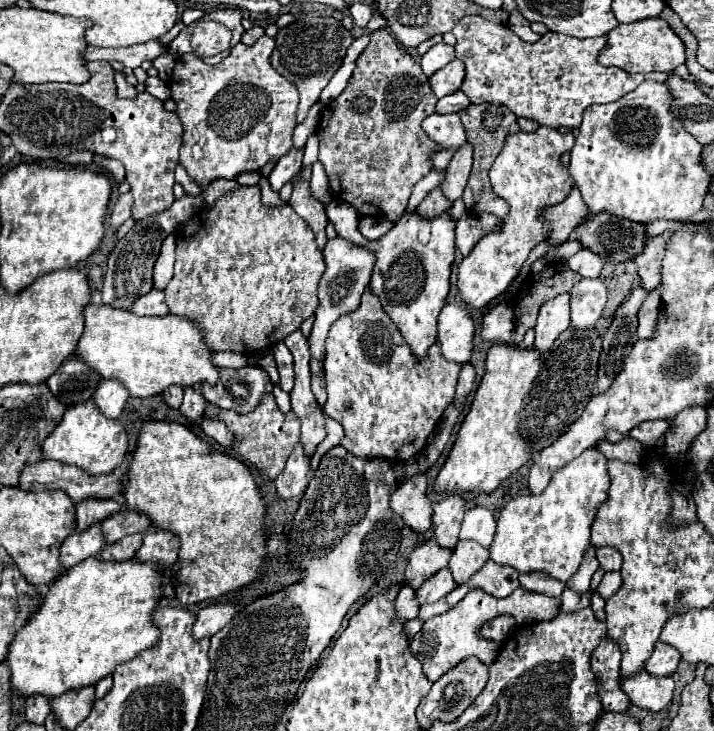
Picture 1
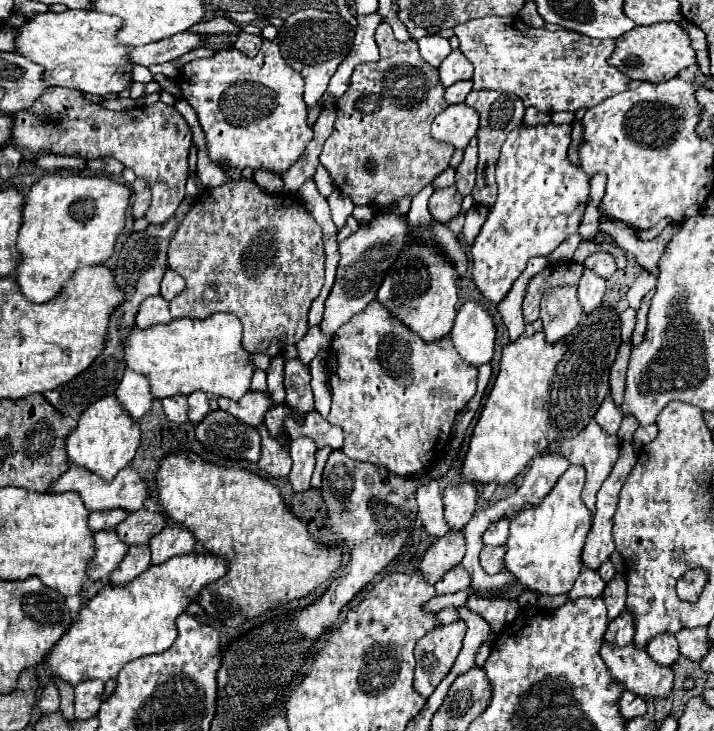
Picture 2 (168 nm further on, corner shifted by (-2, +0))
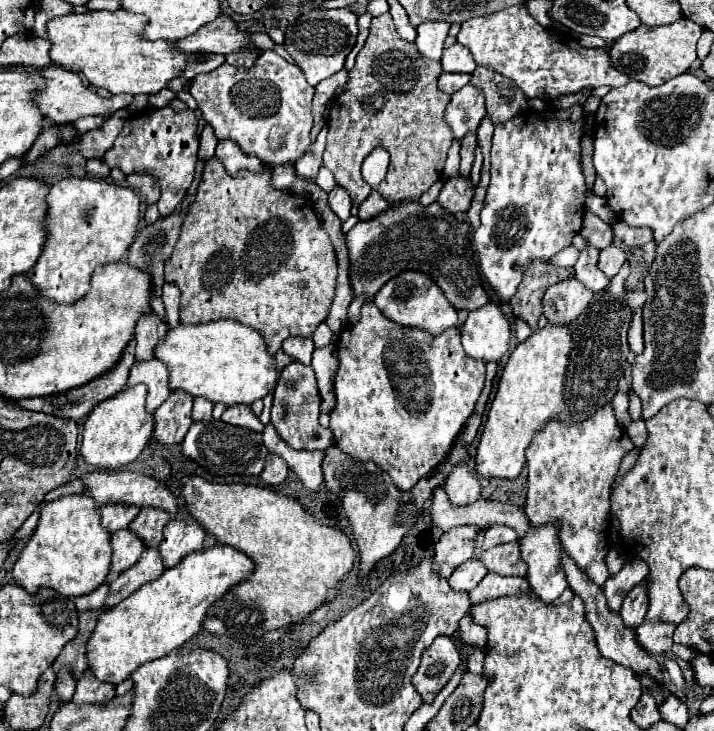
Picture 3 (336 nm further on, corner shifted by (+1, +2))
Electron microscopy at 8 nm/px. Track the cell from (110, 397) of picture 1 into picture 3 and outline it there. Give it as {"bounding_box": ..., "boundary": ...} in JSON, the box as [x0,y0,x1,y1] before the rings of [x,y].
{"bounding_box":[127,360,171,412],"boundary":[[[147,360],[147,362],[135,362],[127,380],[127,386],[145,384],[149,388],[147,396],[147,410],[155,412],[171,394],[169,388],[169,372],[161,360]]]}

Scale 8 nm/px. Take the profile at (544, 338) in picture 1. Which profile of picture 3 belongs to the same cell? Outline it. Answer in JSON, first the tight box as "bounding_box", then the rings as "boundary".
{"bounding_box":[543,278,593,324],"boundary":[[[571,278],[551,286],[543,296],[543,316],[551,324],[569,324],[591,302],[593,292]]]}

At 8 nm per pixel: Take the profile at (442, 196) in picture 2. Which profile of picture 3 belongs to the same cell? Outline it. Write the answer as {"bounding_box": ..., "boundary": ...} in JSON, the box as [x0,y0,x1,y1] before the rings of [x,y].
{"bounding_box":[437,176,475,214],"boundary":[[[453,176],[445,182],[437,202],[451,214],[459,214],[459,212],[467,212],[469,204],[473,200],[473,192],[475,188],[471,186],[471,180],[465,176]]]}

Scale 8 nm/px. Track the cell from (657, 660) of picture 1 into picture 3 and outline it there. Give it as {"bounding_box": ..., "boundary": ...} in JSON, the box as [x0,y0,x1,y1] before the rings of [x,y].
{"bounding_box":[637,620,675,654],"boundary":[[[643,620],[643,624],[637,626],[637,640],[639,640],[639,644],[649,654],[665,654],[673,646],[673,630],[675,630],[675,626],[671,622],[651,622],[651,620]]]}

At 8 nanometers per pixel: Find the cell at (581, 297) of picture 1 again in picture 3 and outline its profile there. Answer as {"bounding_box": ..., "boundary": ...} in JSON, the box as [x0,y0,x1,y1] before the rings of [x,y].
{"bounding_box":[573,246,609,292],"boundary":[[[585,246],[585,250],[581,250],[581,256],[579,256],[577,264],[573,266],[575,278],[581,280],[593,292],[603,290],[609,284],[609,278],[599,270],[597,260],[599,260],[599,250],[593,248],[593,246]]]}

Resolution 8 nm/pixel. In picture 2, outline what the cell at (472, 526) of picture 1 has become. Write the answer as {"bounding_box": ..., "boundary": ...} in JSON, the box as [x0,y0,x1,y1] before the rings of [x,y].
{"bounding_box":[482,518,510,546],"boundary":[[[500,518],[498,522],[492,522],[486,528],[484,536],[482,536],[484,544],[488,544],[488,546],[504,546],[506,538],[508,538],[508,524],[510,524],[508,518]]]}

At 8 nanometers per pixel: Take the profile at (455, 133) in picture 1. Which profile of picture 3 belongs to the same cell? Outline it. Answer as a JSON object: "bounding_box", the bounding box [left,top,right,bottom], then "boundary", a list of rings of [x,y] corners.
{"bounding_box":[445,84,487,140],"boundary":[[[467,84],[451,96],[451,102],[447,104],[445,110],[445,120],[451,126],[455,138],[461,140],[467,132],[477,130],[485,114],[487,110],[483,92],[477,86]]]}

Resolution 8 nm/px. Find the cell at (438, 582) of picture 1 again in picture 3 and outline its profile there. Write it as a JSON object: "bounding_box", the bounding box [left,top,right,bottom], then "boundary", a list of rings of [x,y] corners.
{"bounding_box":[449,558,489,592],"boundary":[[[471,558],[471,560],[467,560],[465,564],[461,564],[461,566],[453,572],[453,576],[449,578],[449,584],[453,584],[455,590],[465,590],[465,592],[469,592],[469,590],[473,590],[473,588],[481,582],[481,578],[483,578],[487,572],[489,572],[489,570],[483,566],[483,562],[481,562],[479,558]]]}

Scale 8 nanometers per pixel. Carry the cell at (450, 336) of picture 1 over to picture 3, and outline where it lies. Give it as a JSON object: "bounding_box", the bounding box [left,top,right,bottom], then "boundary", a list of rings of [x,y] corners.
{"bounding_box":[461,302,511,362],"boundary":[[[487,302],[475,312],[469,312],[467,322],[461,330],[461,342],[465,354],[485,362],[499,362],[507,350],[511,340],[511,326],[507,316],[499,310],[499,306]]]}

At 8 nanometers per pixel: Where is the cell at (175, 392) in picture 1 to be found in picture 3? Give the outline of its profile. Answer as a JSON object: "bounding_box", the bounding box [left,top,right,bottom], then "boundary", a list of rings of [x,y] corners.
{"bounding_box":[153,390,193,446],"boundary":[[[173,390],[171,396],[155,410],[155,432],[153,440],[161,446],[173,446],[181,444],[191,420],[191,408],[193,408],[193,396],[181,390]]]}

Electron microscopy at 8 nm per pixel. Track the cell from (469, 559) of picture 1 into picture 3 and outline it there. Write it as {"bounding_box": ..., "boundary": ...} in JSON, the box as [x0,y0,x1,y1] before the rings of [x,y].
{"bounding_box":[481,542,527,576],"boundary":[[[519,542],[495,546],[487,552],[483,552],[481,560],[491,572],[501,574],[501,576],[525,576],[525,572],[527,572],[525,562],[521,560]]]}

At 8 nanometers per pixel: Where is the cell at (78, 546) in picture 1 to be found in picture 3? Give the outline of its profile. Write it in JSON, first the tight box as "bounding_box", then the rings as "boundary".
{"bounding_box":[109,528,147,580],"boundary":[[[129,528],[115,532],[111,536],[111,546],[113,546],[113,562],[111,562],[109,580],[117,578],[123,570],[131,568],[141,558],[141,552],[147,548],[145,542]]]}

